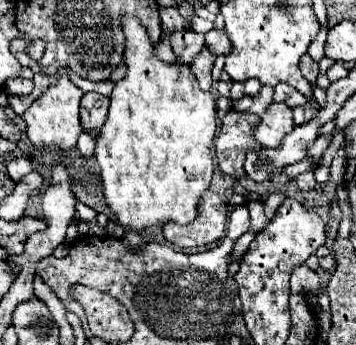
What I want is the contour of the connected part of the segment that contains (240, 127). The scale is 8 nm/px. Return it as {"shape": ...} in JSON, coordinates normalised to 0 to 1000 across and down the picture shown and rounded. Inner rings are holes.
{"shape":[[[643,319],[621,348],[621,383],[610,400],[610,470],[621,499],[654,516],[688,516],[683,470],[699,441],[739,435],[716,406],[711,383],[733,354],[728,336],[705,325]]]}

